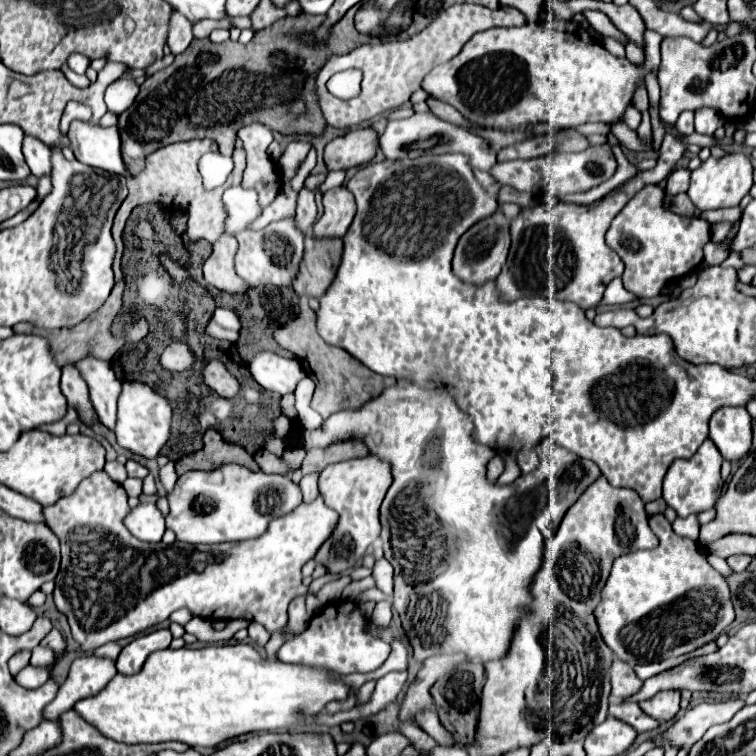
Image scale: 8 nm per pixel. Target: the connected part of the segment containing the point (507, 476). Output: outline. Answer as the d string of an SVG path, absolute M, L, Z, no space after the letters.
M498 452L502 458L504 458L504 462L506 462L506 470L502 472L502 476L496 480L500 486L504 486L504 484L512 484L518 476L520 476L520 468L518 468L518 464L516 464L516 456L514 456L514 452L506 452L506 454L502 454L502 452Z

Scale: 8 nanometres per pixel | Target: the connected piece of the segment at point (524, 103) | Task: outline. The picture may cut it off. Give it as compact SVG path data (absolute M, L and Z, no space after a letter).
M552 20L540 24L524 24L516 28L492 28L474 34L462 52L452 62L434 68L422 82L422 88L454 106L466 120L480 128L514 132L532 124L548 122L558 130L576 128L586 122L616 124L624 118L626 108L632 106L634 92L650 72L658 74L660 68L660 44L664 36L654 30L644 32L644 62L632 64L628 58L616 58L602 44L598 44L586 28L574 20Z

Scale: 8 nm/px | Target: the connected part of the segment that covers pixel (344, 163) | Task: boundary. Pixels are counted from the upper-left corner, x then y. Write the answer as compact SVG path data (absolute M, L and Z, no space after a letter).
M370 128L352 130L346 136L334 138L324 150L324 162L330 172L350 170L368 164L376 154L376 132Z

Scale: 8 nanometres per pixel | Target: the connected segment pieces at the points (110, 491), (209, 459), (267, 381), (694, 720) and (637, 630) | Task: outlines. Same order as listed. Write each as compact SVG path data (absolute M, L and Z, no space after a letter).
M104 470L94 472L88 480L82 480L80 488L76 488L72 496L64 496L56 504L44 508L48 524L52 524L52 532L62 544L62 566L56 578L54 602L56 608L68 618L72 636L84 652L94 652L102 644L136 636L138 632L164 622L174 610L180 608L188 608L194 616L206 620L246 618L248 622L260 622L268 632L280 630L288 622L288 604L296 596L306 594L306 588L302 588L300 568L316 556L320 544L336 526L336 512L326 508L318 496L316 502L300 504L290 514L274 518L264 536L256 540L214 546L184 544L176 540L170 546L160 542L160 548L154 548L134 538L122 524L128 508L126 490Z
M206 430L202 452L194 452L180 458L176 462L176 472L178 476L182 476L184 472L190 472L190 470L216 470L230 462L246 466L248 470L254 470L254 472L260 470L256 460L242 446L224 442L216 430Z
M256 350L248 370L260 388L280 396L294 392L296 384L306 376L298 360L278 356L270 350Z
M726 700L726 702L714 702L714 704L698 704L692 710L686 710L682 718L678 718L664 734L656 736L654 740L664 742L666 746L686 746L690 748L694 742L698 742L704 732L714 724L728 722L738 710L746 706L744 700Z
M664 514L650 516L650 526L660 538L658 548L620 556L620 560L616 560L612 566L608 584L604 586L604 600L600 608L596 608L596 618L600 620L604 642L614 650L616 658L632 666L690 654L716 640L722 630L736 618L730 586L726 578L710 566L708 558L698 552L698 542L678 536Z

